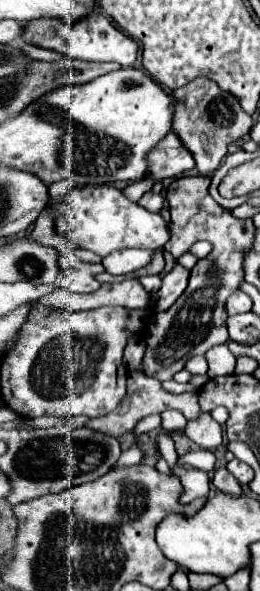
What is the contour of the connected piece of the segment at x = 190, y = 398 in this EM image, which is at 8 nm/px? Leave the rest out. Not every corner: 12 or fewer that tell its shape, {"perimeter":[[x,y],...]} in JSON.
{"perimeter":[[138,371],[128,375],[120,407],[84,427],[108,437],[134,429],[142,417],[178,409],[200,413],[198,395],[168,393]]}

